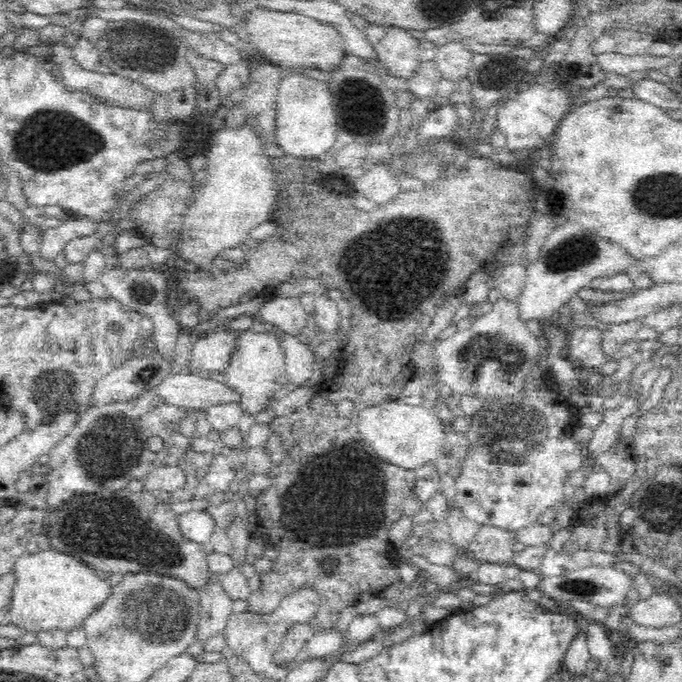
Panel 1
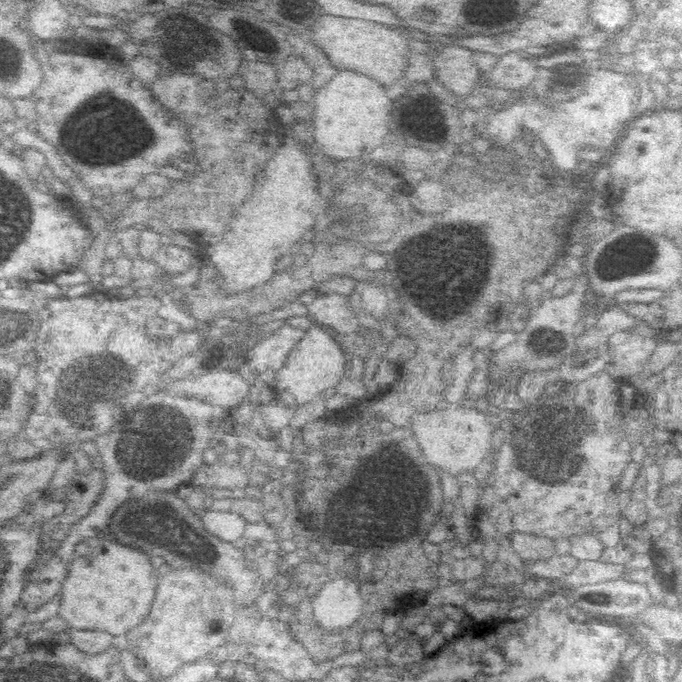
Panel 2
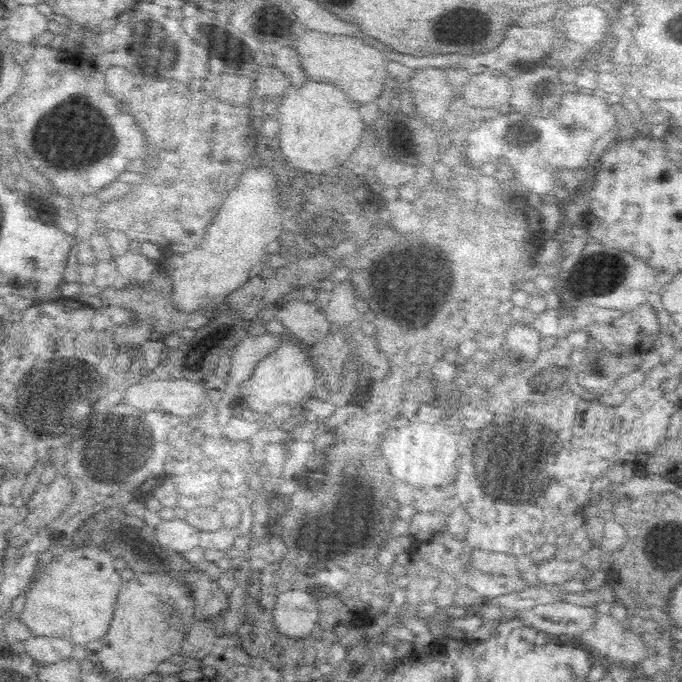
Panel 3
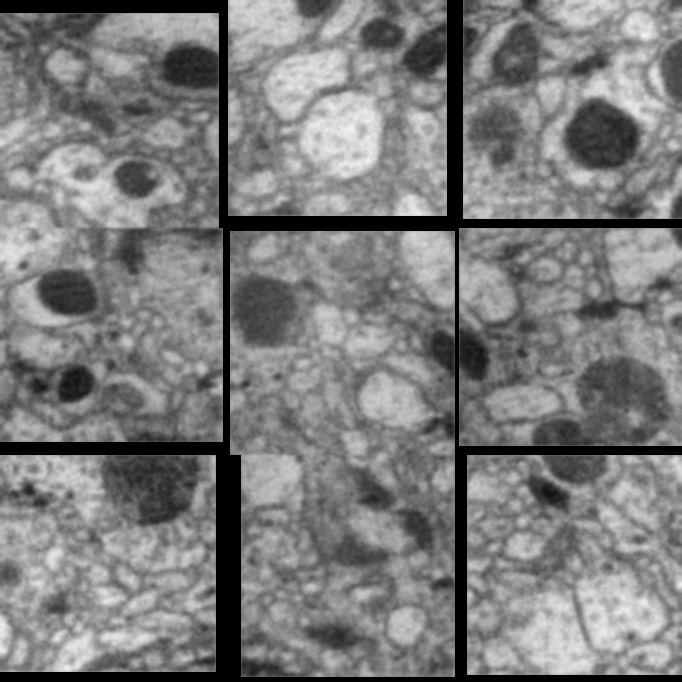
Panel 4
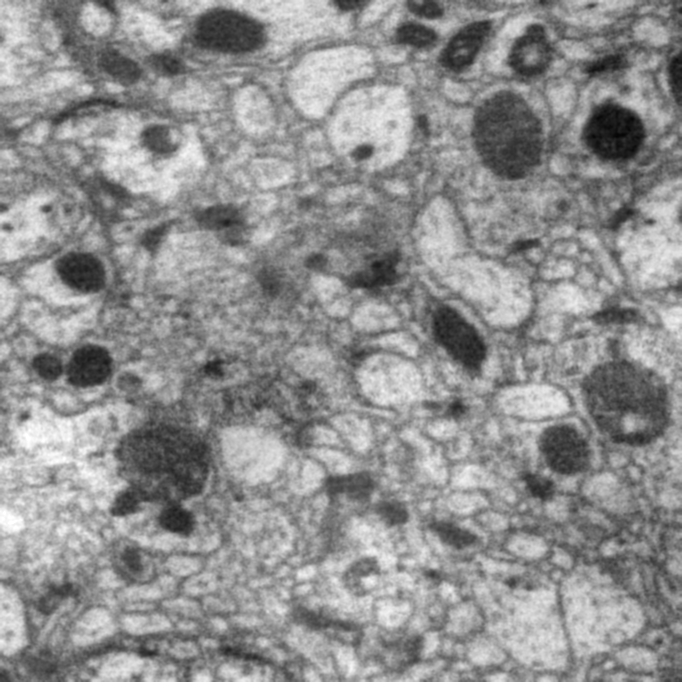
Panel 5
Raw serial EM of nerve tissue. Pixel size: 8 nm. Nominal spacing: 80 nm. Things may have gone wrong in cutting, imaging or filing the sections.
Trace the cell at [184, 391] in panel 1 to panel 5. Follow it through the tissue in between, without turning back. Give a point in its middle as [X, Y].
[528, 401]

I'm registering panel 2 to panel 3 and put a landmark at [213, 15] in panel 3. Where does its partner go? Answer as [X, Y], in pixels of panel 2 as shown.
[237, 7]

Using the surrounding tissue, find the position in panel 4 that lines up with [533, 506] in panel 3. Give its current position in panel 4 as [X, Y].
[136, 525]

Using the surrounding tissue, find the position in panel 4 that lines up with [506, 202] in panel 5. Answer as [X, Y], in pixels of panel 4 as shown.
[500, 207]

